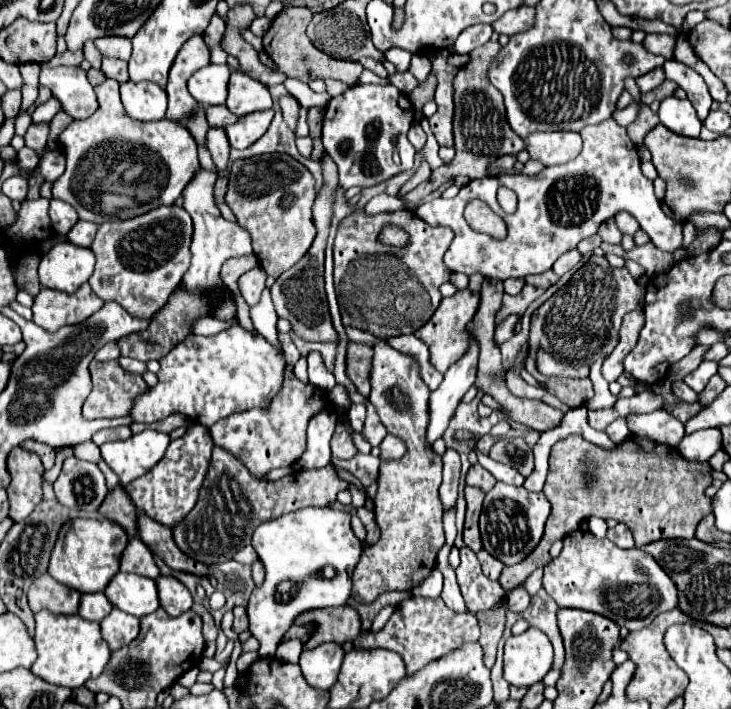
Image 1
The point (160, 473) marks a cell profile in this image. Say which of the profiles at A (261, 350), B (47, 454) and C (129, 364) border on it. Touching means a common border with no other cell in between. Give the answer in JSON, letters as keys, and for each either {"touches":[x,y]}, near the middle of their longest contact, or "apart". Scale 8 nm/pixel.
{"A":{"touches":[200,424]},"B":"apart","C":"apart"}

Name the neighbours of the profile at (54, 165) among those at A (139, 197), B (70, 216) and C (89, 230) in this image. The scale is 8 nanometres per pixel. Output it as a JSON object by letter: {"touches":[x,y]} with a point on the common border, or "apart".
{"A":{"touches":[65,164]},"B":"apart","C":"apart"}

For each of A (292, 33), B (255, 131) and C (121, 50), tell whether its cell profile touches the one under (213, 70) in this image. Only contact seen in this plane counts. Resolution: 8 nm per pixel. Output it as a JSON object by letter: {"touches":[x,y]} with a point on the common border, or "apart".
{"A":"apart","B":"apart","C":"apart"}

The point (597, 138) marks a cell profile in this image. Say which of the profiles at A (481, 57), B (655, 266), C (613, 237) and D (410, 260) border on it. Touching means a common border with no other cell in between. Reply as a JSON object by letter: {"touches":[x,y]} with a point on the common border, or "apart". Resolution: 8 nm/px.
{"A":{"touches":[479,178]},"B":{"touches":[659,249]},"C":{"touches":[601,223]},"D":{"touches":[439,226]}}

